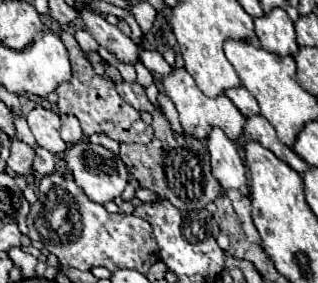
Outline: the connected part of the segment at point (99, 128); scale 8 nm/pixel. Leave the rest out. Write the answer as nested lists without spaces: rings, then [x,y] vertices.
[[[60,31],[60,37],[70,53],[70,63],[72,63],[72,79],[68,83],[62,83],[56,89],[58,95],[58,111],[62,115],[74,115],[84,131],[84,137],[90,135],[106,135],[118,143],[150,143],[152,141],[152,127],[146,125],[140,119],[140,111],[136,111],[134,107],[126,105],[122,101],[122,97],[118,97],[116,87],[110,79],[106,79],[104,75],[98,75],[94,71],[94,67],[90,65],[86,53],[80,49],[78,41],[74,39],[72,33],[68,31]]]

